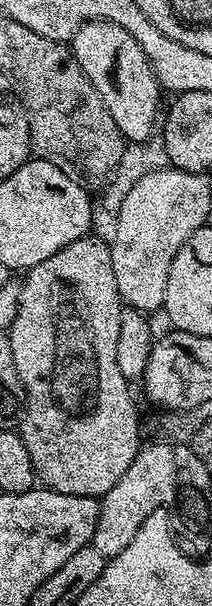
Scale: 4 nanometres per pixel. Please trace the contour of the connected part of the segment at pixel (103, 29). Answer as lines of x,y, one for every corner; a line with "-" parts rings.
87,20
72,34
69,50
85,77
100,94
123,138
130,143
151,137
156,129
155,113
159,110
161,87
137,40
133,40
133,36
117,24
106,20

